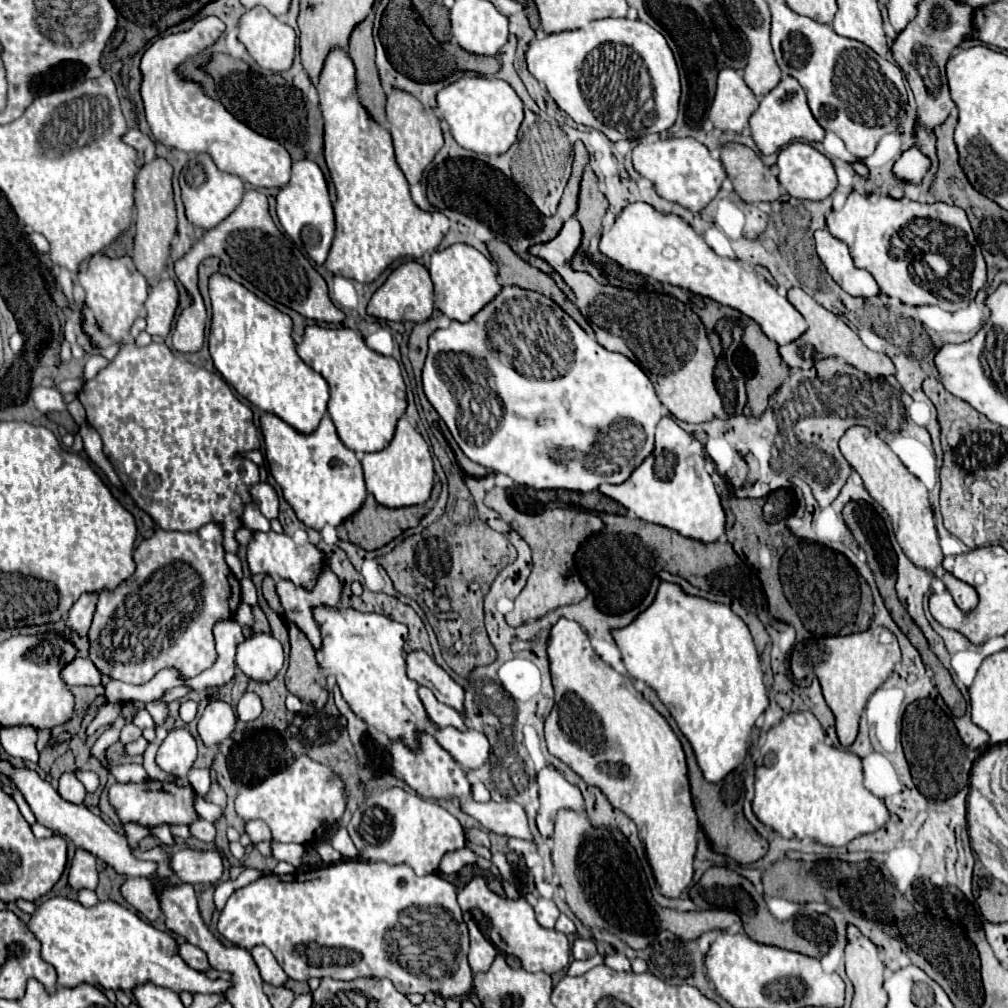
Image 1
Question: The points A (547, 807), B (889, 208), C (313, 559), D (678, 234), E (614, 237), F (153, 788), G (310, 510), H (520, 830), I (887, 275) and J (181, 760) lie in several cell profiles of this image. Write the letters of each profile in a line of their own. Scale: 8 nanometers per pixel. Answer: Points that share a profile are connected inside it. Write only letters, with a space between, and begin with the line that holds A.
A
B I
C
D E
F
G
H
J

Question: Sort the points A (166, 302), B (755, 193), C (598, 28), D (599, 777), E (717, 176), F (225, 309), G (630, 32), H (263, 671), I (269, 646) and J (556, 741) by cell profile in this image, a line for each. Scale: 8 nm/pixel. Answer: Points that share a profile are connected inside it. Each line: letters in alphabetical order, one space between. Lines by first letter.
A
B
C G
D J
E
F
H I

